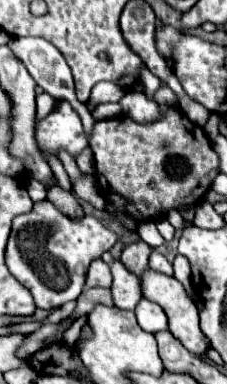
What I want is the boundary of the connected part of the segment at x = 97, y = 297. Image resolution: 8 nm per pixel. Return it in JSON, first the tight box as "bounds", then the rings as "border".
{"bounds":[72,287,114,317],"border":[[[100,287],[98,289],[84,289],[82,295],[78,297],[78,305],[76,305],[72,315],[74,317],[86,315],[96,307],[96,303],[102,303],[106,307],[114,307],[114,299],[112,299],[110,289],[100,289]]]}

